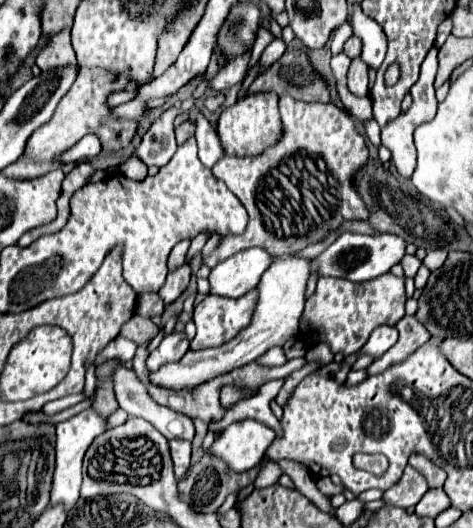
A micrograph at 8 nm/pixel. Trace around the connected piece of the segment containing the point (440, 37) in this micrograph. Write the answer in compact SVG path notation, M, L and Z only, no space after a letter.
M446 18L440 26L438 26L438 34L436 34L436 40L434 40L434 46L440 48L444 44L444 40L450 36L450 30L452 30L452 20Z

